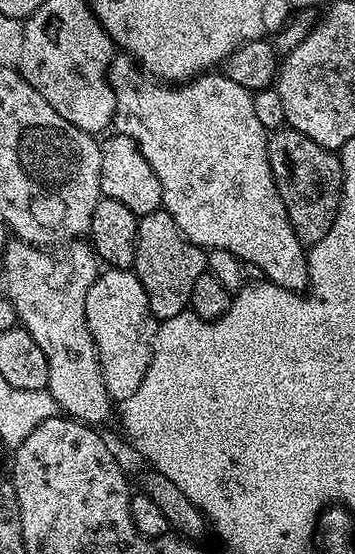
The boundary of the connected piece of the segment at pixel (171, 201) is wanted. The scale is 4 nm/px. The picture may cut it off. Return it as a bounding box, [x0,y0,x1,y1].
[108,53,310,292]

